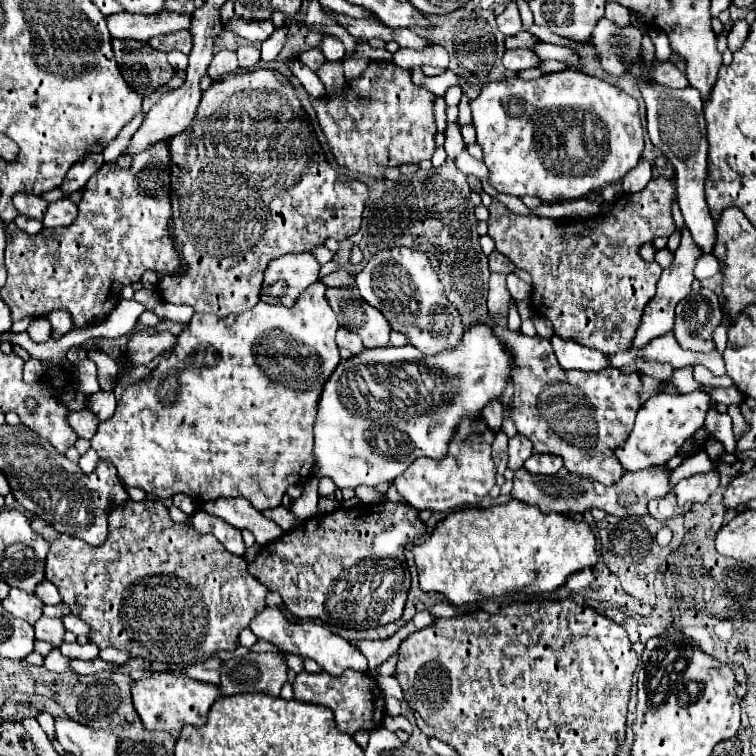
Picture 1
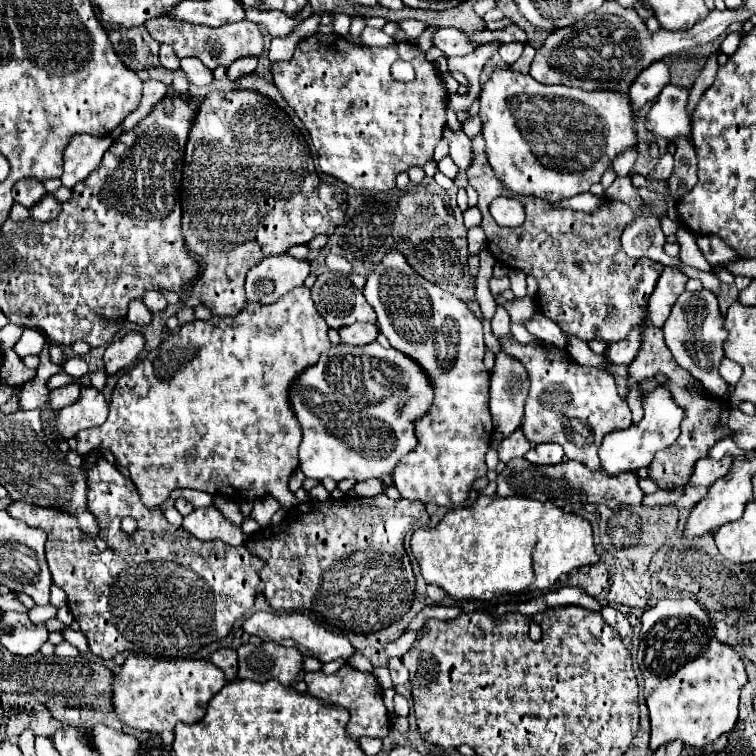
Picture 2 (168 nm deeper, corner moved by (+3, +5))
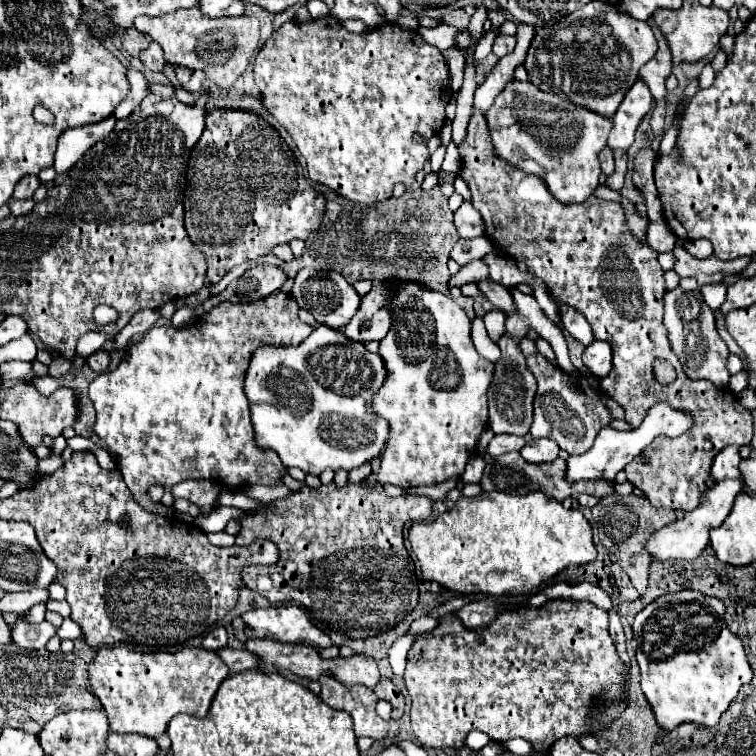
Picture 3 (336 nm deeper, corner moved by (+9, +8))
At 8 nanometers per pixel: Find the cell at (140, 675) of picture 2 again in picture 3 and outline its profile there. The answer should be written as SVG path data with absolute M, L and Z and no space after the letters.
M123 645L101 647L87 671L89 689L105 709L109 729L147 737L165 733L171 717L179 713L205 717L221 681L229 677L229 667L215 651L195 647L177 653L139 653Z

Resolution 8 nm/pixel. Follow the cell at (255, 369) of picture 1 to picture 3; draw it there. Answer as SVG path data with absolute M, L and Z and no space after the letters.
M281 291L271 293L269 297L265 297L265 301L257 301L257 303L251 303L251 305L221 303L213 311L205 313L201 317L201 321L195 321L193 325L187 325L187 327L153 327L151 331L145 333L145 337L139 343L133 343L127 349L127 357L117 365L115 371L111 371L107 375L99 375L99 377L93 379L93 383L89 385L89 399L93 401L93 407L97 411L95 433L105 441L105 445L115 455L117 467L119 467L127 487L131 489L133 497L137 497L139 505L145 505L155 515L171 516L168 508L164 505L151 503L151 499L147 497L147 487L149 485L171 487L177 481L185 481L185 479L215 479L215 481L225 481L225 485L239 487L239 489L245 487L245 485L255 485L255 483L261 483L261 485L279 485L281 483L281 475L285 473L285 467L281 465L279 457L275 453L261 453L261 449L257 449L257 445L253 445L253 427L251 427L249 403L245 401L245 391L241 389L241 373L245 373L245 365L249 363L249 353L253 349L257 349L257 345L299 345L303 339L309 337L313 327L303 323L299 319L297 311L299 311L299 307L291 299L291 295L281 293Z

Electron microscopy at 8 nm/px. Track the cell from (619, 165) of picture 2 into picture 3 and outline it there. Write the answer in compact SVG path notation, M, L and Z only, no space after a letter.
M637 81L621 101L617 113L611 117L613 129L609 133L611 149L629 149L641 119L651 111L653 97L643 81Z

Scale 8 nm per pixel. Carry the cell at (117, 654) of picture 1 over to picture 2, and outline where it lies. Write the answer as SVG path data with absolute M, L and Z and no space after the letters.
M67 626L67 630L65 630L65 640L67 640L67 642L71 642L73 646L77 646L77 650L79 650L81 654L89 652L89 646L87 646L85 636L83 636L81 632L73 632L69 626Z

